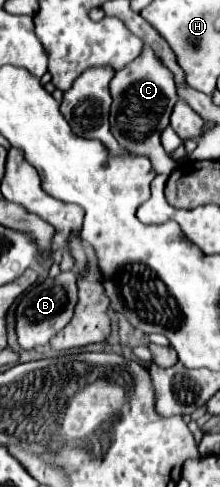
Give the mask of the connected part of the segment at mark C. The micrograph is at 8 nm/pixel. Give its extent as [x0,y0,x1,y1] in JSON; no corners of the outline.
[111,46,177,174]

